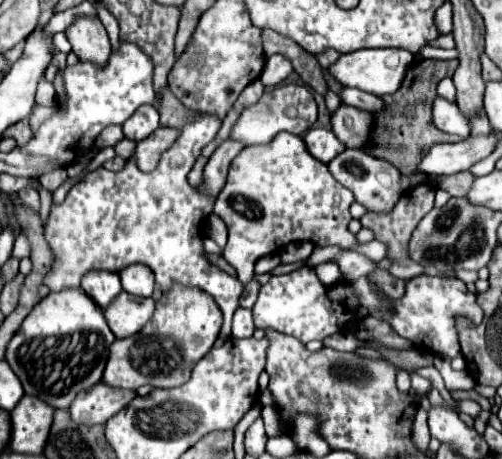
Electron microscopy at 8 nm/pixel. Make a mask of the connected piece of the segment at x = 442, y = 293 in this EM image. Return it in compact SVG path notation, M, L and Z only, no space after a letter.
M419 275L411 279L407 283L405 295L393 301L393 309L395 309L393 317L387 317L383 313L379 317L391 323L391 327L401 337L413 341L417 349L425 349L435 355L449 355L449 357L461 355L455 317L465 315L474 325L481 323L484 317L483 310L475 301L475 293L471 293L461 279L443 279L443 277L429 277L429 275Z

